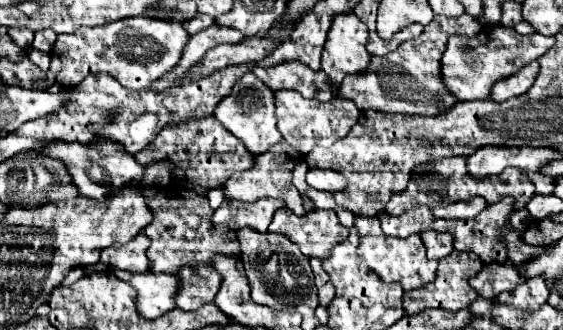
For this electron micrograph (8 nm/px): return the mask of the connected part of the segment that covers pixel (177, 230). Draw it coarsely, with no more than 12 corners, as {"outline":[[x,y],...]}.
{"outline":[[144,190],[150,272],[178,274],[242,250],[206,196]]}

